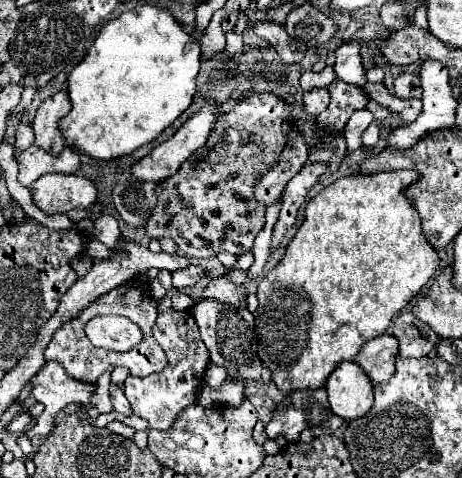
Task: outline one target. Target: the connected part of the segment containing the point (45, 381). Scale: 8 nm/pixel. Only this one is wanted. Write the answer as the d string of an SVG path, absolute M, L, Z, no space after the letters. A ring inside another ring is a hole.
M47 362L45 368L31 380L31 384L31 394L45 408L34 427L25 432L29 439L38 435L47 436L53 428L53 416L67 404L91 404L91 396L97 388L97 384L79 382L67 376L63 366L59 366L57 362Z

